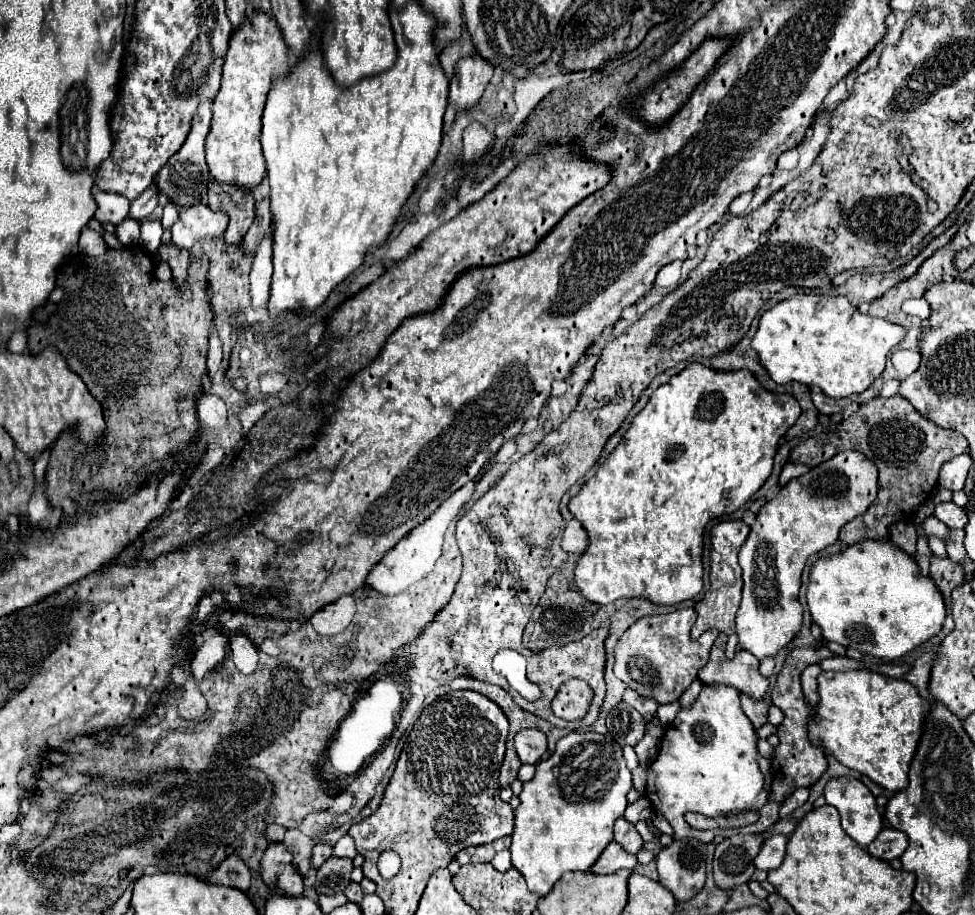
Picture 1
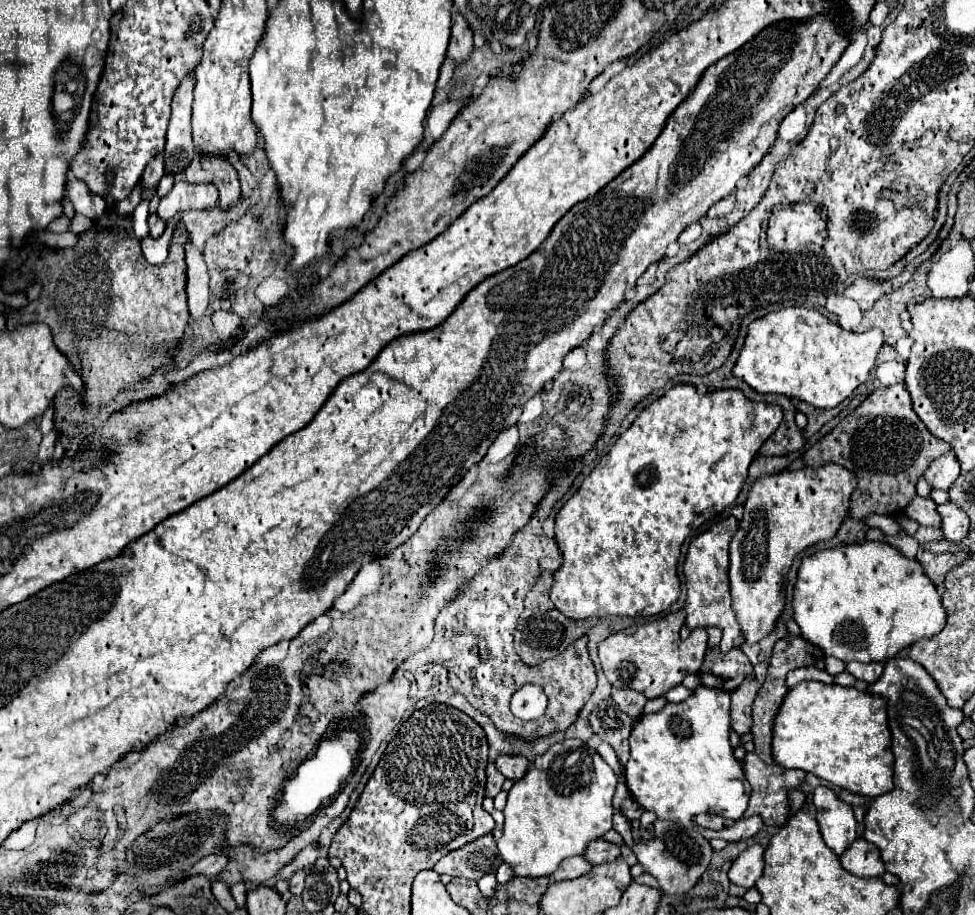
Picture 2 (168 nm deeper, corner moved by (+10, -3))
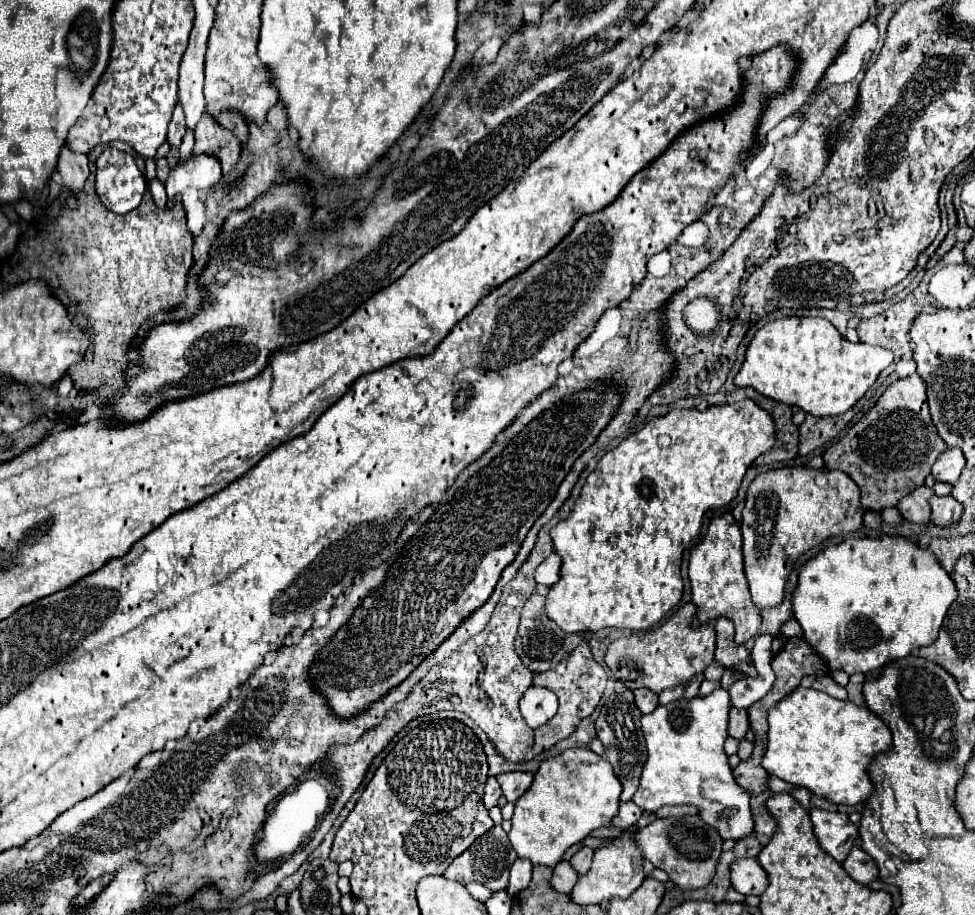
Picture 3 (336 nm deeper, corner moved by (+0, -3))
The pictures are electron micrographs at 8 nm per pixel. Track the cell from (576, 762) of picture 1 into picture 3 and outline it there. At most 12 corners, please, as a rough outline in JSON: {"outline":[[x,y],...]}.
{"outline":[[587,746],[541,762],[511,846],[555,868],[611,826],[621,782]]}

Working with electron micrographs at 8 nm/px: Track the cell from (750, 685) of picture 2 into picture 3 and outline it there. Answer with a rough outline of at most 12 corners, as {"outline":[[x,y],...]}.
{"outline":[[747,710],[729,712],[729,736],[743,740],[749,730]]}

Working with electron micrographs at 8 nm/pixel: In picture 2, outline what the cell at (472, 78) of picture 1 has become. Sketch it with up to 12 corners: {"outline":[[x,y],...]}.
{"outline":[[457,14],[447,56],[455,64],[469,58],[473,32],[465,16]]}

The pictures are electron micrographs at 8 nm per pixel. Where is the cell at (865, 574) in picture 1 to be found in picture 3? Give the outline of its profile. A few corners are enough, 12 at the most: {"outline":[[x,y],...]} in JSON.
{"outline":[[901,536],[799,572],[793,612],[829,668],[935,642],[957,590]]}

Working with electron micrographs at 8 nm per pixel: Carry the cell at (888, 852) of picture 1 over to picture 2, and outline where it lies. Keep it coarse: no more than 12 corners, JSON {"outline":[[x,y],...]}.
{"outline":[[857,838],[841,864],[859,878],[885,874],[875,846]]}

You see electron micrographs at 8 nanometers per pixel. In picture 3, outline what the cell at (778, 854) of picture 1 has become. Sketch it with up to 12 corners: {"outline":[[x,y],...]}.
{"outline":[[757,858],[731,866],[731,884],[745,896],[767,888],[767,872]]}

